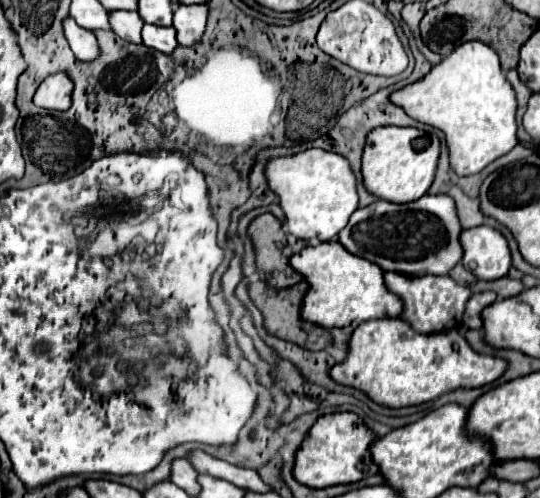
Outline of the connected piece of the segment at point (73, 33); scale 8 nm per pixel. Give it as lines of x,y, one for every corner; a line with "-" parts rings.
67,16
63,20
63,32
65,32
65,38
67,38
73,54
79,60
95,60
95,56
99,54
99,48
97,48
95,36
89,30
79,28
79,24
75,24
75,20
71,20

